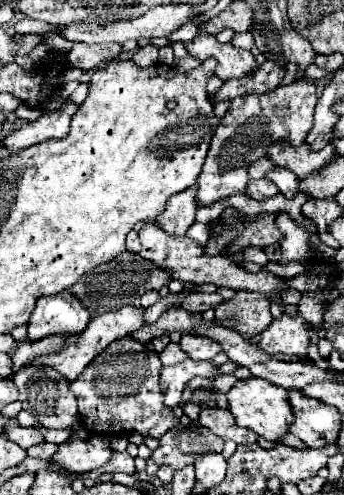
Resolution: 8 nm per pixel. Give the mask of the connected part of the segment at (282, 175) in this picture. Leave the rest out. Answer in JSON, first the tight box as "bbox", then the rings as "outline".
{"bbox":[266,166,298,198],"outline":[[[276,166],[274,170],[270,170],[270,172],[266,174],[266,178],[272,180],[272,182],[278,186],[280,194],[284,194],[286,198],[294,198],[294,196],[298,194],[298,178],[294,176],[294,172]]]}

